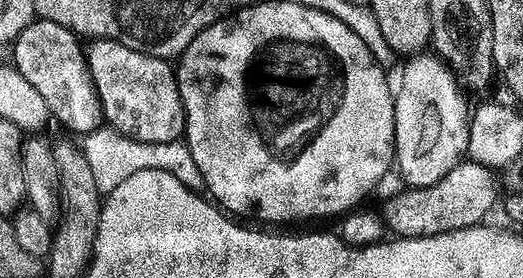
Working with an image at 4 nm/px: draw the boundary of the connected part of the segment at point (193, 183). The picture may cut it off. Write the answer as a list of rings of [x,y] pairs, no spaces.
[[[101,126],[82,137],[81,147],[85,158],[89,158],[89,166],[93,169],[93,178],[97,181],[97,190],[101,194],[117,190],[117,186],[121,186],[121,182],[131,180],[133,174],[137,174],[137,170],[165,170],[173,174],[173,178],[180,180],[189,190],[198,193],[204,191],[201,170],[197,170],[197,162],[193,162],[193,154],[189,154],[182,139],[156,144],[137,142],[110,126]]]

